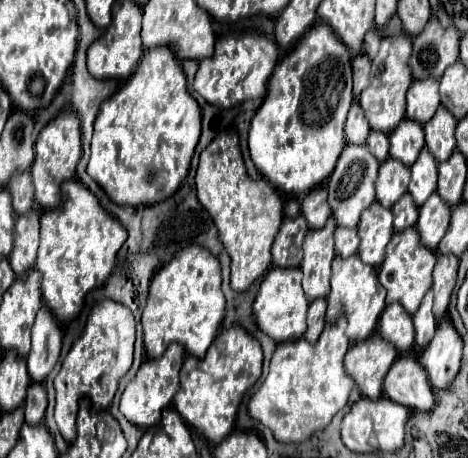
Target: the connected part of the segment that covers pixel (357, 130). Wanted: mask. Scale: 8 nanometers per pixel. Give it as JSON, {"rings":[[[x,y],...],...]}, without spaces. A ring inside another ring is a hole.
{"rings":[[[352,103],[346,121],[346,141],[354,145],[364,145],[368,135],[370,135],[370,125],[362,113],[362,107],[358,103]]]}

